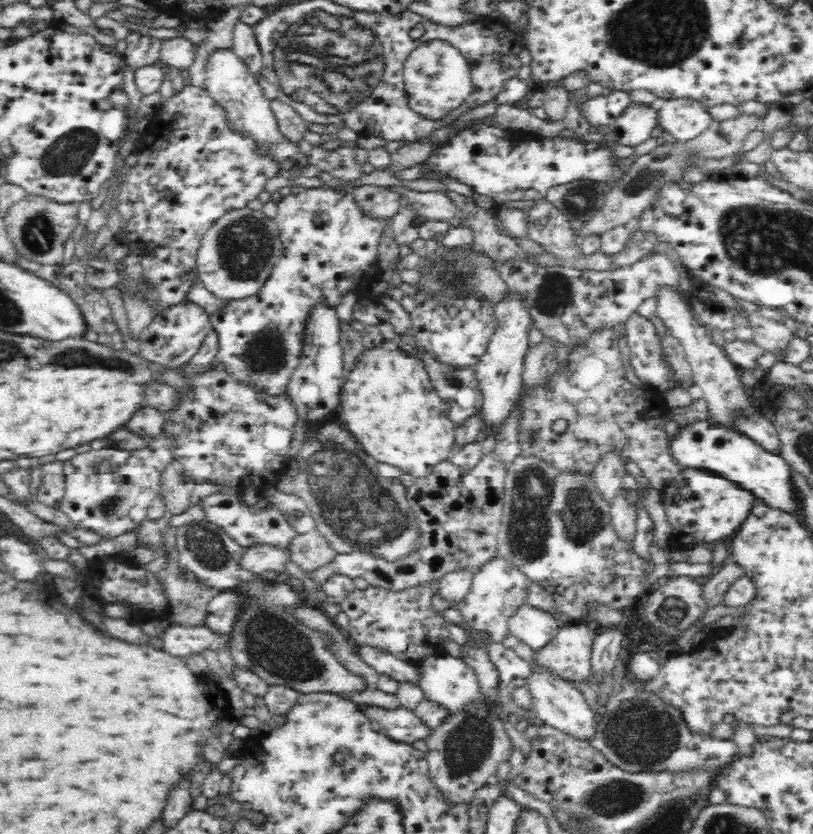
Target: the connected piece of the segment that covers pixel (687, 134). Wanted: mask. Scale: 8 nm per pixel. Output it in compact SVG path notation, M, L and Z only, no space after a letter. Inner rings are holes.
M686 97L659 102L658 112L664 135L679 141L699 135L713 120L708 108Z

